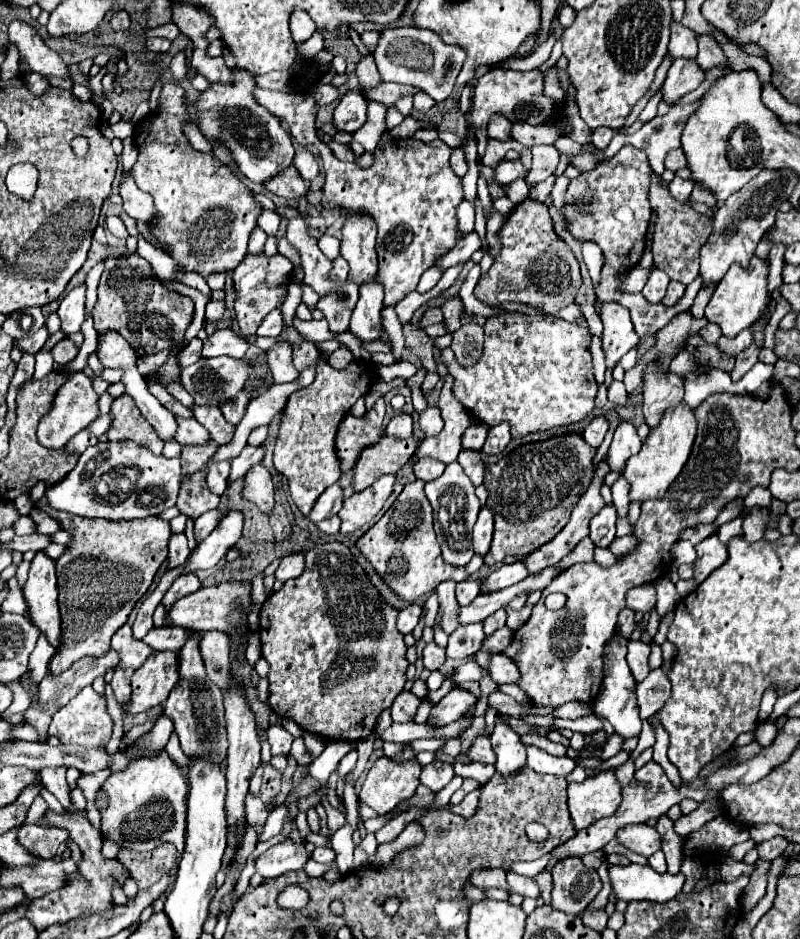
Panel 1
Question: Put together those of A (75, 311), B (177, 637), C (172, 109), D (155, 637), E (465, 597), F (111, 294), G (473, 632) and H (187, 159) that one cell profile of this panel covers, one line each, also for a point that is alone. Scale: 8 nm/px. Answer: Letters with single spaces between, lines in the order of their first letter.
A
B D
C H
E
F
G

